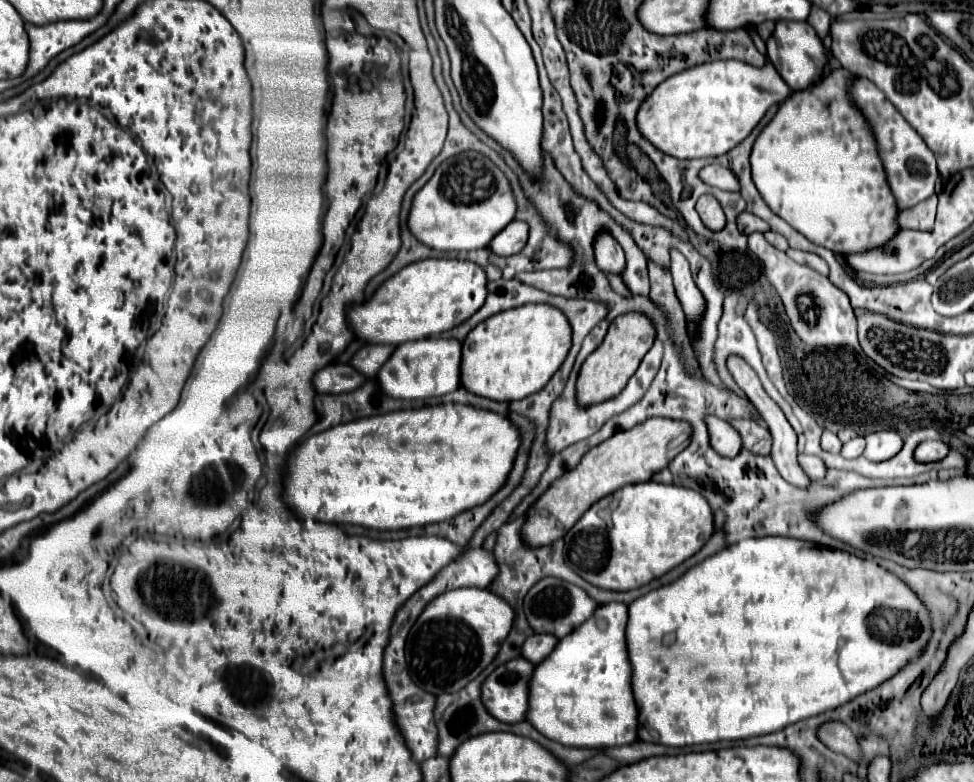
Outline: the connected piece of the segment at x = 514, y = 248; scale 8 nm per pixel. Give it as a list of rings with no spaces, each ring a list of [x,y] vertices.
[[[513,220],[505,230],[501,230],[489,244],[489,248],[495,254],[511,256],[523,250],[529,238],[529,224],[523,224],[523,220]]]

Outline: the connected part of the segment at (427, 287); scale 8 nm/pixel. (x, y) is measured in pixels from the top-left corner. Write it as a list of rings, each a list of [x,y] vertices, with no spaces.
[[[429,258],[405,266],[385,280],[369,302],[357,304],[349,312],[349,322],[357,338],[371,344],[403,344],[447,332],[471,318],[487,298],[487,274],[471,260]]]

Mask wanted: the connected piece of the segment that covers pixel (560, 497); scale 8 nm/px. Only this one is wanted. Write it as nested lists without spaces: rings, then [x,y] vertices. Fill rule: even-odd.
[[[649,418],[631,430],[617,432],[589,450],[575,470],[563,474],[551,484],[551,488],[533,506],[531,516],[523,526],[523,540],[529,542],[529,546],[545,546],[563,538],[591,504],[627,484],[649,482],[653,474],[667,468],[669,462],[689,446],[689,440],[691,424],[671,418]]]

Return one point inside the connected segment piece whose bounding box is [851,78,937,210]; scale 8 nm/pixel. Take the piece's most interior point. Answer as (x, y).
(911, 171)

